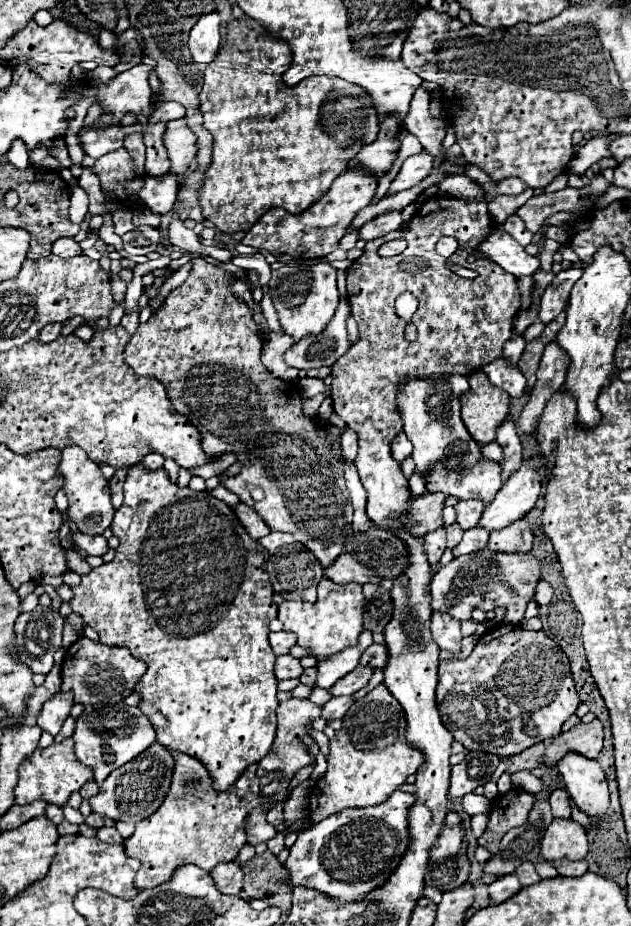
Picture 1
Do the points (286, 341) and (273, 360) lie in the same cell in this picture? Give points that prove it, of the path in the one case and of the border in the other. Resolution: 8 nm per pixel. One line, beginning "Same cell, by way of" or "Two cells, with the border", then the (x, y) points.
Same cell, by way of (277, 352)

